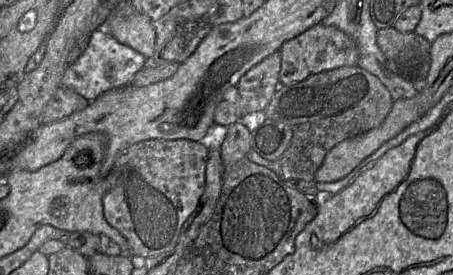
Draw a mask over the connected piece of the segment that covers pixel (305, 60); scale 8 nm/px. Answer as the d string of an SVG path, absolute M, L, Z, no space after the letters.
M318 23L280 48L281 69L279 85L291 85L323 71L344 66L357 66L359 51L354 39L333 26Z

